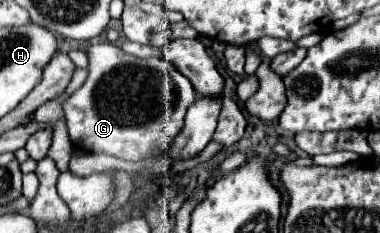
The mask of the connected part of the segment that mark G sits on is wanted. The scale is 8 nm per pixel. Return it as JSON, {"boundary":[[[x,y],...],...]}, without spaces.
{"boundary":[[[104,42],[94,44],[88,48],[88,78],[66,102],[64,102],[64,114],[66,124],[70,132],[70,140],[78,150],[90,150],[90,152],[104,152],[122,160],[142,160],[150,156],[156,146],[166,146],[174,140],[174,136],[184,126],[184,116],[190,104],[196,102],[194,86],[182,76],[166,58],[136,58],[132,54],[122,52],[122,48]]]}

